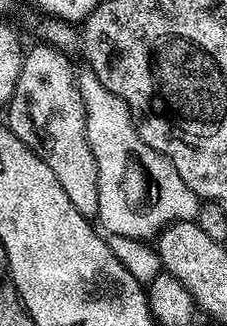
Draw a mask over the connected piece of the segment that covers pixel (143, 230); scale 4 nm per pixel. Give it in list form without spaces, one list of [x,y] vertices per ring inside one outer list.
[[[85,74],[78,75],[78,88],[86,106],[88,145],[92,145],[92,157],[96,157],[100,177],[100,205],[96,219],[101,230],[146,241],[157,236],[169,223],[197,220],[199,197],[184,185],[184,177],[180,177],[172,161],[156,153],[156,149],[136,133],[128,105],[120,101],[116,93],[104,89],[100,77]]]

